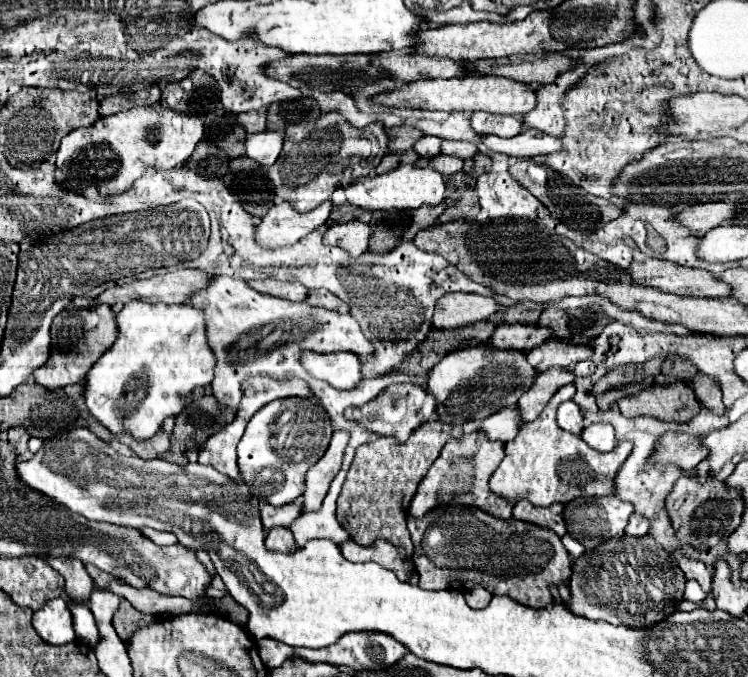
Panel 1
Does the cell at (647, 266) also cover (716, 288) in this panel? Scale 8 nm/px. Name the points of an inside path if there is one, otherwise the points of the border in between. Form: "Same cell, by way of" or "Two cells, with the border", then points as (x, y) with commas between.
Same cell, by way of (682, 275)

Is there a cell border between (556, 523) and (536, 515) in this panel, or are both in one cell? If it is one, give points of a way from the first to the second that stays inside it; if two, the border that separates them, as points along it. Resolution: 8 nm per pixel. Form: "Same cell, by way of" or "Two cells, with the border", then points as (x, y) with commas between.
Same cell, by way of (546, 521)

